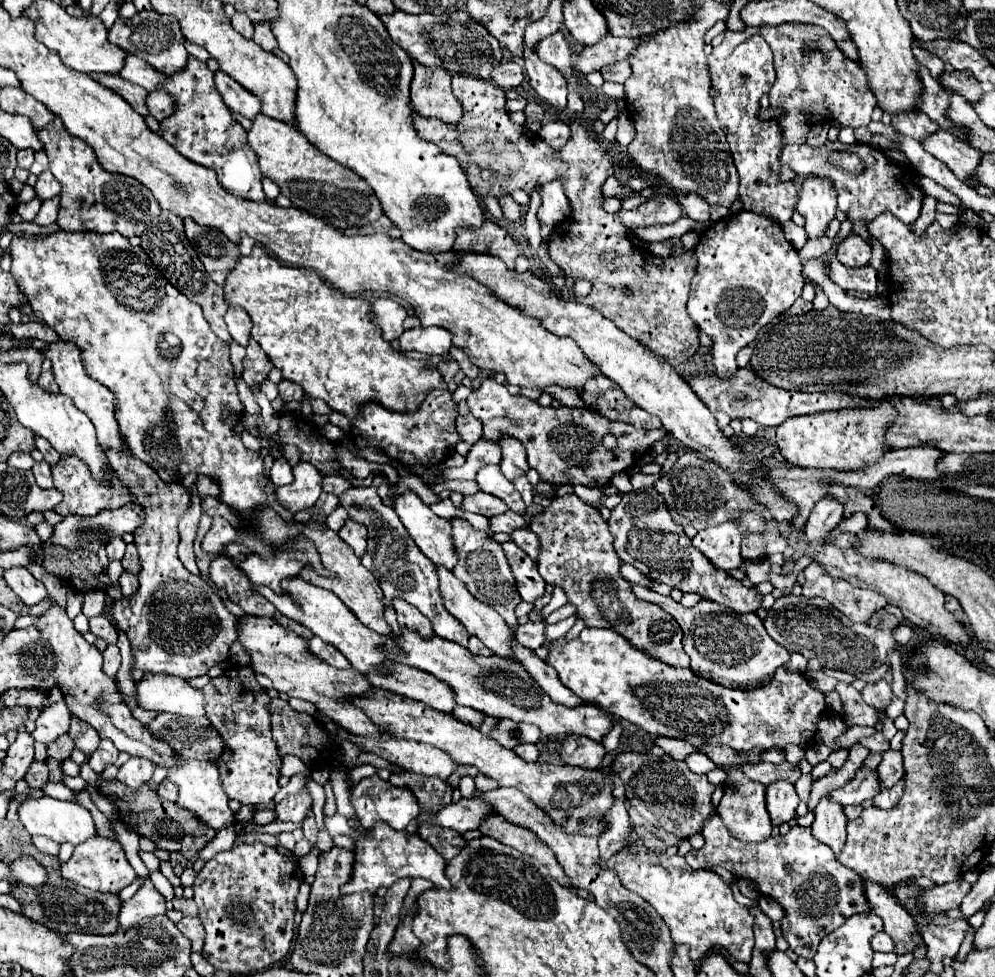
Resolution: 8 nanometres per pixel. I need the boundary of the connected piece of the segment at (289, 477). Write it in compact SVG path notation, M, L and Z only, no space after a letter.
M286 458L274 460L274 466L270 468L270 480L274 482L274 486L284 486L284 484L290 484L294 480L292 466L286 462Z

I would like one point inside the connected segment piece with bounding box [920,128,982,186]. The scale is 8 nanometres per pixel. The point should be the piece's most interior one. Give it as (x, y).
(957, 154)

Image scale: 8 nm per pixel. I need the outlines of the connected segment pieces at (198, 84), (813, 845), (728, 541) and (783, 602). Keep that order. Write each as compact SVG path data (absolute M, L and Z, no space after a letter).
M190 58L186 70L172 74L168 82L160 84L160 90L166 90L174 96L176 112L174 116L160 122L158 134L188 160L212 168L218 176L218 182L230 194L254 202L264 202L266 196L262 192L262 172L258 168L258 156L248 146L246 130L240 126L240 122L234 120L228 106L224 106L220 92L216 92L214 72L206 66L206 62Z
M714 816L704 826L702 836L704 846L700 850L690 850L686 862L692 868L722 866L736 878L750 878L756 882L762 896L776 900L784 908L782 934L790 950L802 958L814 958L820 938L842 926L846 918L858 912L870 912L860 874L842 866L828 846L812 838L810 828L792 826L788 836L770 836L760 844L744 844L732 838L728 828L722 826L722 820Z
M724 522L720 526L712 526L706 530L700 530L692 538L692 546L698 548L708 560L712 560L714 566L720 566L722 570L740 568L744 562L740 556L740 542L742 542L742 530L734 522Z
M784 596L770 610L764 620L768 634L786 650L798 652L804 658L816 658L824 668L842 670L848 674L872 672L880 664L886 664L888 650L896 648L896 640L890 630L876 630L868 624L856 624L848 620L840 610L832 608L824 600L808 600L804 596Z

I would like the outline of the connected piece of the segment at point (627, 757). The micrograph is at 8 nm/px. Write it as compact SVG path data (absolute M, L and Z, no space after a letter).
M620 752L614 756L610 770L616 770L616 776L624 782L626 798L630 806L636 808L646 822L664 828L676 836L692 836L700 832L706 816L714 810L712 792L714 786L706 776L694 774L688 770L686 762L674 762L672 758L656 758L650 752Z

